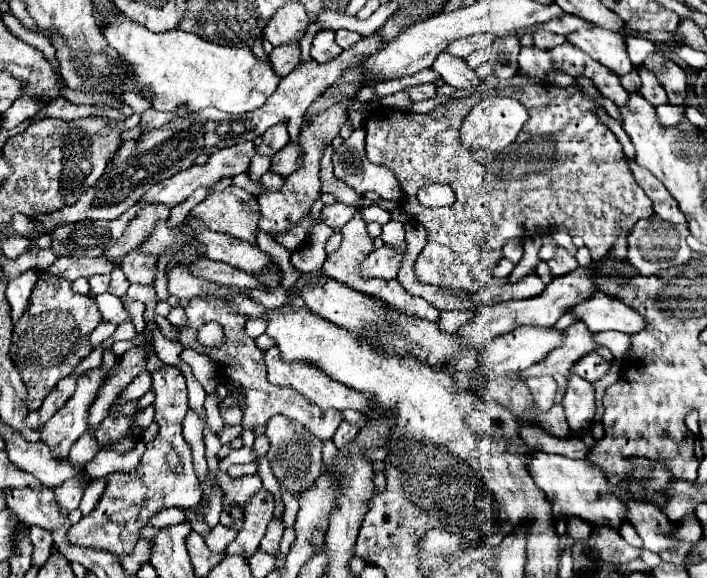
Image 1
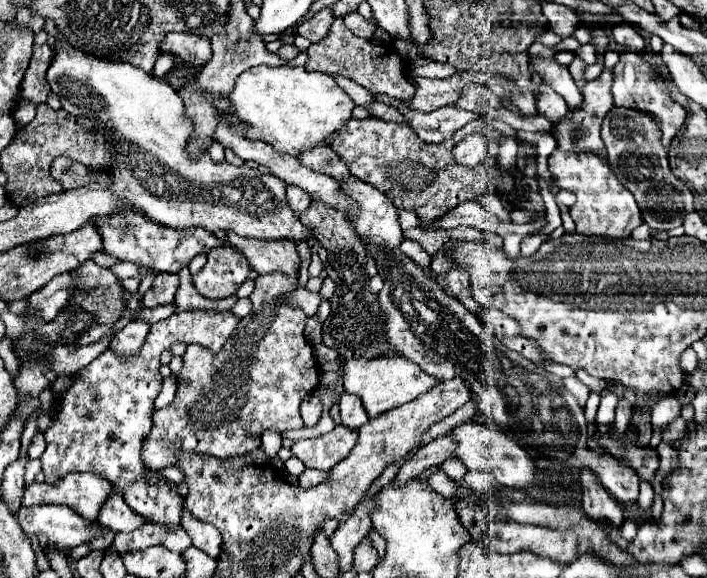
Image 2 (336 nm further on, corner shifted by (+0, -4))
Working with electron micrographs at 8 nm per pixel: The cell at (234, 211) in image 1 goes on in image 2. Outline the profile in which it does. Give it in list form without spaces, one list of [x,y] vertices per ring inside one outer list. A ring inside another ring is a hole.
[[[228,232],[228,242],[246,254],[258,274],[282,272],[288,276],[298,276],[300,272],[302,258],[296,244],[290,240],[252,240]]]

